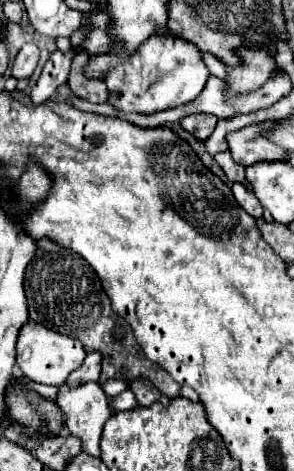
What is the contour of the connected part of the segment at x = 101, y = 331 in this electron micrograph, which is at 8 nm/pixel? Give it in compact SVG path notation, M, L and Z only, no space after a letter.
M42 238L38 242L36 256L26 268L24 290L28 296L28 312L34 322L80 340L86 352L102 352L102 374L98 384L104 384L110 378L132 382L138 376L144 376L168 398L176 398L180 394L180 384L174 382L164 368L152 364L144 356L128 322L120 318L118 324L118 316L110 308L110 298L106 296L100 278L82 256Z

